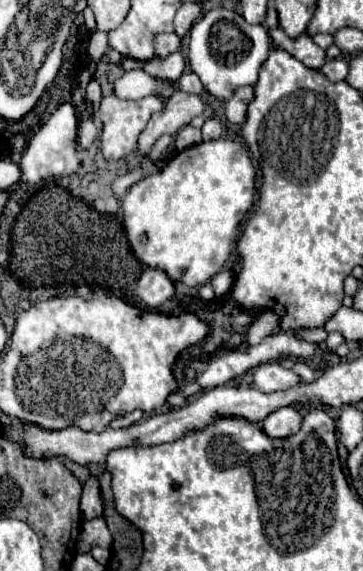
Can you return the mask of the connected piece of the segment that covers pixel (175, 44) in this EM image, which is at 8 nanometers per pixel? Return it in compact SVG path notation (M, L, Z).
M160 33L156 35L156 53L160 57L168 57L170 53L178 51L182 45L182 39L176 33Z

